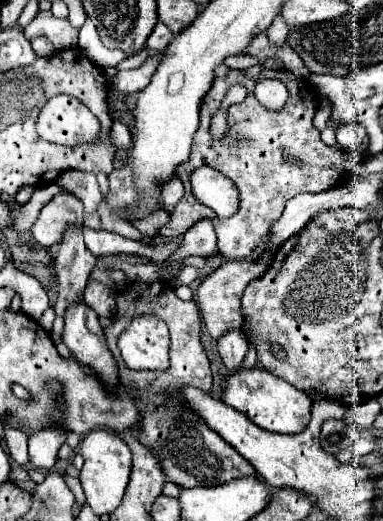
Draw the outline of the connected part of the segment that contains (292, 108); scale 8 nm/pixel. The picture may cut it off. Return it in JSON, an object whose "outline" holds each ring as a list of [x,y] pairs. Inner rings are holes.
{"outline":[[[230,70],[226,78],[216,78],[214,86],[210,88],[210,94],[206,94],[206,102],[202,102],[202,118],[200,126],[194,134],[192,142],[192,154],[186,164],[178,168],[178,178],[182,180],[186,194],[176,204],[170,222],[162,228],[162,236],[178,238],[182,236],[196,220],[210,218],[214,222],[216,234],[218,234],[218,250],[224,258],[238,260],[238,258],[250,258],[256,248],[260,248],[264,242],[268,242],[270,226],[282,216],[282,210],[286,202],[302,192],[324,192],[326,188],[332,188],[338,184],[340,174],[346,170],[352,170],[354,164],[360,160],[350,150],[340,150],[338,146],[326,146],[320,140],[320,132],[314,128],[312,118],[318,106],[316,90],[306,80],[296,78],[290,70],[262,70],[260,78],[278,78],[282,80],[288,90],[288,102],[280,112],[270,112],[258,104],[254,98],[254,84],[256,80],[244,78],[238,70]],[[232,84],[242,84],[248,90],[248,96],[244,102],[234,104],[228,108],[228,122],[230,130],[226,138],[212,140],[208,126],[212,114],[218,110],[220,102],[224,100],[228,88]],[[284,154],[296,156],[302,164],[288,164],[284,160]],[[200,166],[210,166],[228,176],[240,190],[240,210],[238,216],[230,216],[226,220],[218,220],[214,210],[200,204],[192,190],[190,190],[190,172]]]}

